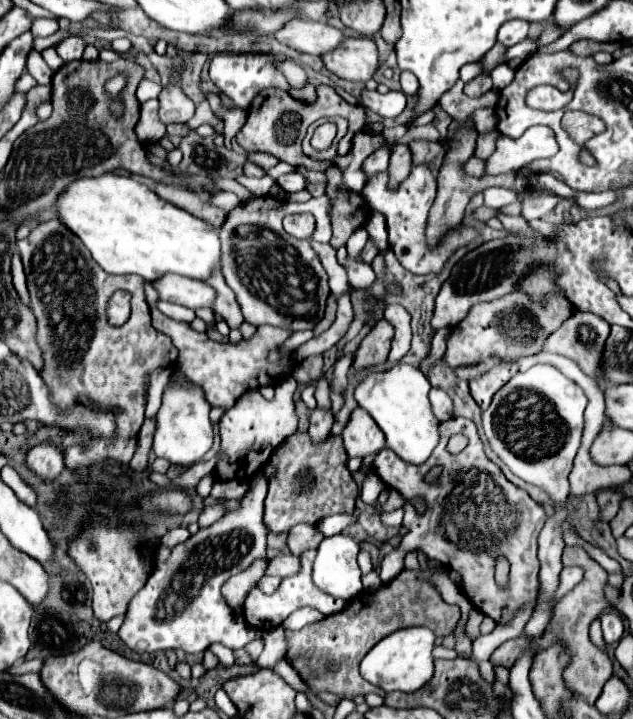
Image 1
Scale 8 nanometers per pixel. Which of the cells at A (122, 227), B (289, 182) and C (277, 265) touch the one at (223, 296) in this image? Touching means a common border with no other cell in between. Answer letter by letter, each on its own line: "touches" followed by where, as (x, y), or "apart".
A: touches (210, 273)
B: apart
C: touches (233, 293)

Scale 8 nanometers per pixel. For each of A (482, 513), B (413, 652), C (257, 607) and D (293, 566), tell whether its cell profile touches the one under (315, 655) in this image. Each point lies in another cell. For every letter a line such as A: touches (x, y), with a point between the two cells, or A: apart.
A: touches (394, 577)
B: touches (379, 641)
C: touches (338, 611)
D: apart

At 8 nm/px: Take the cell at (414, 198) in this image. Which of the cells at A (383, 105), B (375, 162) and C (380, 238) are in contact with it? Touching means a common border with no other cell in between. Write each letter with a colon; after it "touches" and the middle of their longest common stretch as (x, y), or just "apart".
A: apart
B: touches (375, 175)
C: touches (384, 222)

